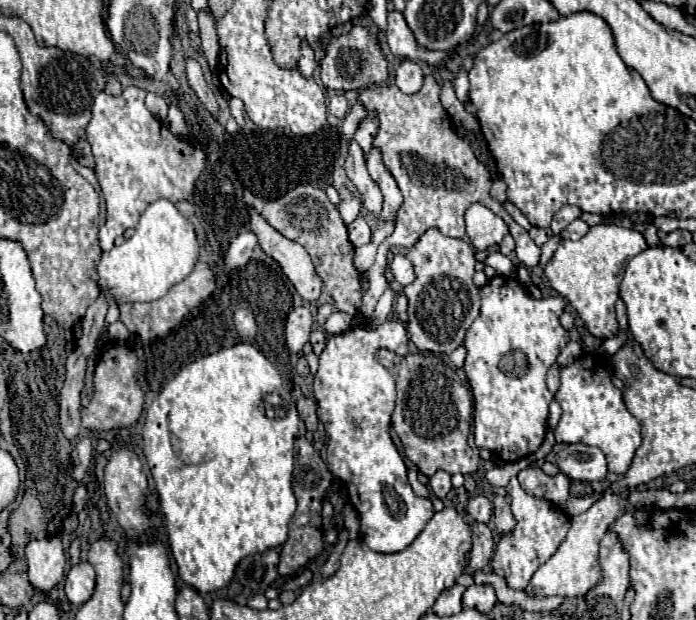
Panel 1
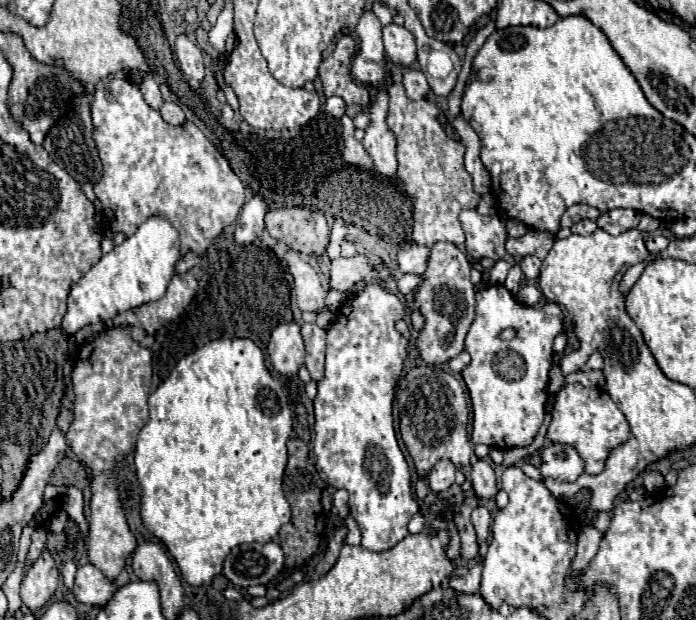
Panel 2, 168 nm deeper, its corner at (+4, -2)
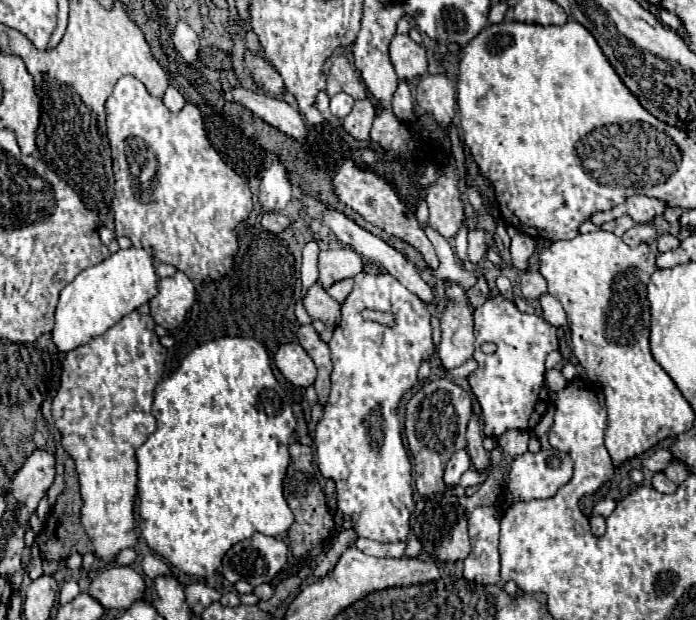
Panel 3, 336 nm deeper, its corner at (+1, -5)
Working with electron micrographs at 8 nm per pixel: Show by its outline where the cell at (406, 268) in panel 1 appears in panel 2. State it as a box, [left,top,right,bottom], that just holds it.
[396,245,428,275]

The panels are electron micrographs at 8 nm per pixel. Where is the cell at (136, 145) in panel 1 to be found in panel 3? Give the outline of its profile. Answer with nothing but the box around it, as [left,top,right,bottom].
[107,76,253,282]

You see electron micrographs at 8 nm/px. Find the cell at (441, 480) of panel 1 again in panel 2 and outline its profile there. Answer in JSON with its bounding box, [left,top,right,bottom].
[428,461,456,493]

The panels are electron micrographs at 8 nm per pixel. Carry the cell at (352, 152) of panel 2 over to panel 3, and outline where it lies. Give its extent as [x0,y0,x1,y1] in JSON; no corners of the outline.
[343,98,375,140]

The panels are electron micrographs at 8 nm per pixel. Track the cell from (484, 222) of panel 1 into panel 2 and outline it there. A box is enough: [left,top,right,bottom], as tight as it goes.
[460,209,508,259]

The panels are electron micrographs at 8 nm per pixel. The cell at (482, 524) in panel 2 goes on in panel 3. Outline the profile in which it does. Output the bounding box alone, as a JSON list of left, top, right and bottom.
[463,506,499,584]

